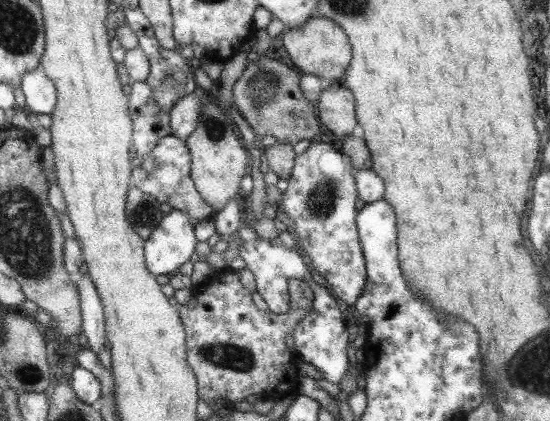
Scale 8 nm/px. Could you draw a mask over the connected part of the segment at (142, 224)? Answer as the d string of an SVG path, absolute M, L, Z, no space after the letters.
M138 188L128 192L127 217L130 223L144 240L148 239L152 230L158 227L164 213L160 209L161 202L152 195Z

